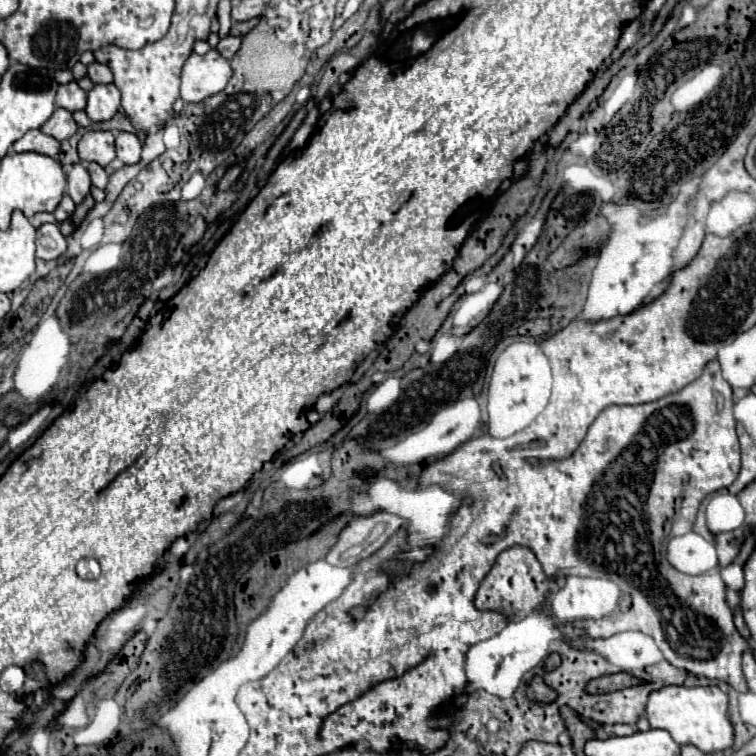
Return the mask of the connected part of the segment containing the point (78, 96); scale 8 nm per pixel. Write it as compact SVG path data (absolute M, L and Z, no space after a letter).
M76 80L64 84L58 88L56 94L56 106L68 110L68 112L76 112L76 110L84 110L86 108L86 92L78 86Z

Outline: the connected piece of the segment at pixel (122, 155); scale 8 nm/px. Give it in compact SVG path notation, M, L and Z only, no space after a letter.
M118 132L116 136L116 158L128 166L134 166L140 162L142 142L136 134L130 132Z

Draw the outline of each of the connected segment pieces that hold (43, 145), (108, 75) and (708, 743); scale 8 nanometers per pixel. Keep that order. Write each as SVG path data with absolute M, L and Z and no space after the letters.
M42 130L26 132L18 142L14 142L12 148L14 152L40 152L52 158L58 158L60 154L60 142L48 134L42 134Z
M94 62L88 66L88 76L94 84L110 84L112 82L112 72L108 66L100 64L100 62Z
M666 686L652 692L646 704L646 718L652 728L668 730L676 744L692 744L706 754L722 752L734 744L734 726L728 718L728 696L718 686Z

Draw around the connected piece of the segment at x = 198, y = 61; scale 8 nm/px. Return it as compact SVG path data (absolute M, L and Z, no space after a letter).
M216 48L208 50L204 56L190 54L182 68L180 98L184 102L202 102L208 96L222 92L230 78L230 62L222 58Z

